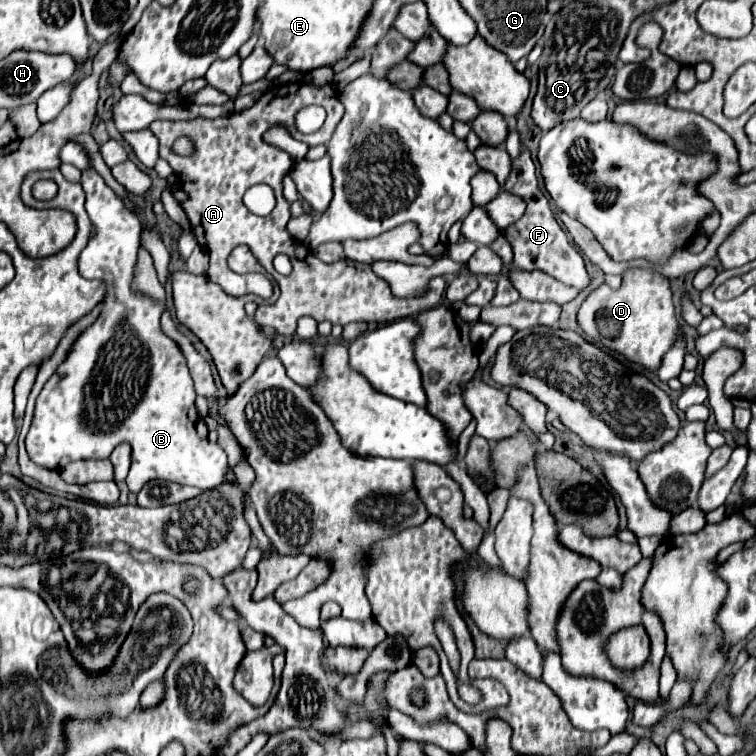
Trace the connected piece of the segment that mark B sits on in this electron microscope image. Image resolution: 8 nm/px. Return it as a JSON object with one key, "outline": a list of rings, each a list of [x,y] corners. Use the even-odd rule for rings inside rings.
{"outline":[[[96,170],[82,172],[82,188],[86,192],[88,216],[96,226],[96,236],[90,238],[88,246],[82,250],[78,268],[84,278],[96,278],[104,282],[104,308],[96,322],[74,340],[64,362],[44,384],[36,400],[30,432],[26,436],[28,454],[36,464],[60,470],[76,460],[108,458],[118,444],[128,442],[132,446],[132,462],[125,482],[132,493],[137,494],[144,484],[156,478],[196,486],[200,490],[218,488],[230,470],[228,458],[220,446],[208,442],[208,426],[194,404],[196,392],[186,358],[180,346],[160,328],[160,316],[166,310],[166,302],[132,290],[142,224],[124,206],[122,198],[106,186],[104,178]]]}

